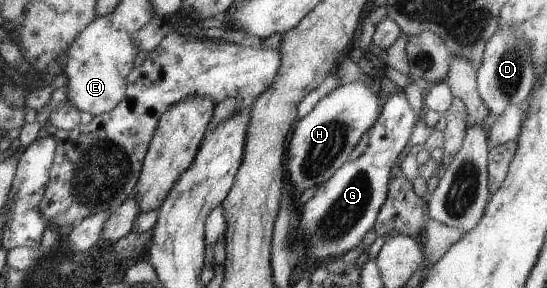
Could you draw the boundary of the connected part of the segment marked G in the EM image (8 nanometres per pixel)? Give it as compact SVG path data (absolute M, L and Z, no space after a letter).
M396 88L388 95L375 124L356 144L347 162L320 184L314 196L304 204L300 228L304 230L306 256L332 260L343 257L355 249L354 246L359 247L364 234L377 223L376 216L379 216L384 200L387 200L386 192L389 192L390 168L394 167L402 150L407 148L416 122L418 114L412 110L404 90Z

